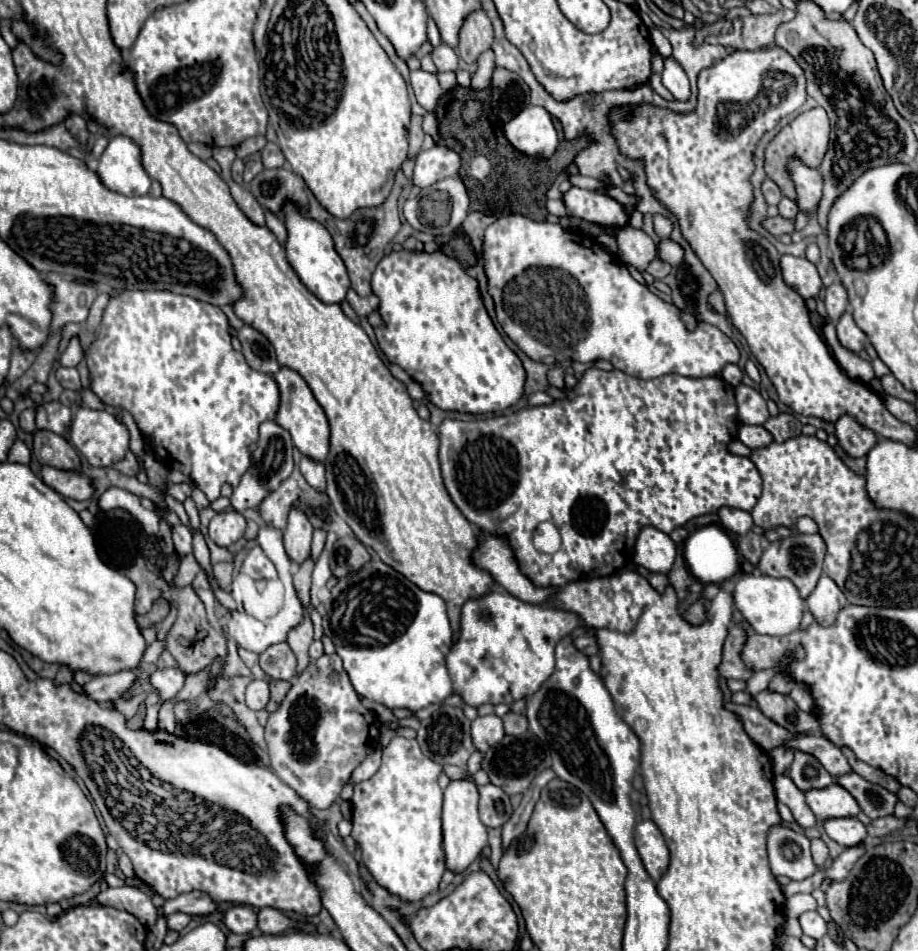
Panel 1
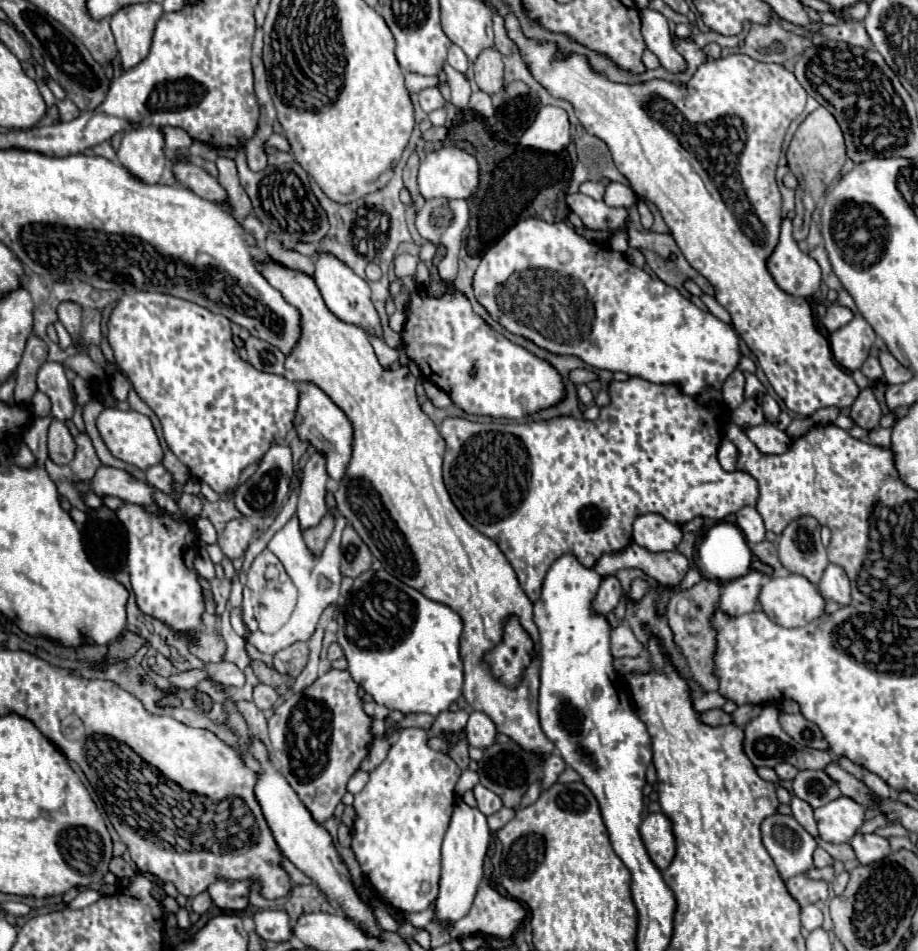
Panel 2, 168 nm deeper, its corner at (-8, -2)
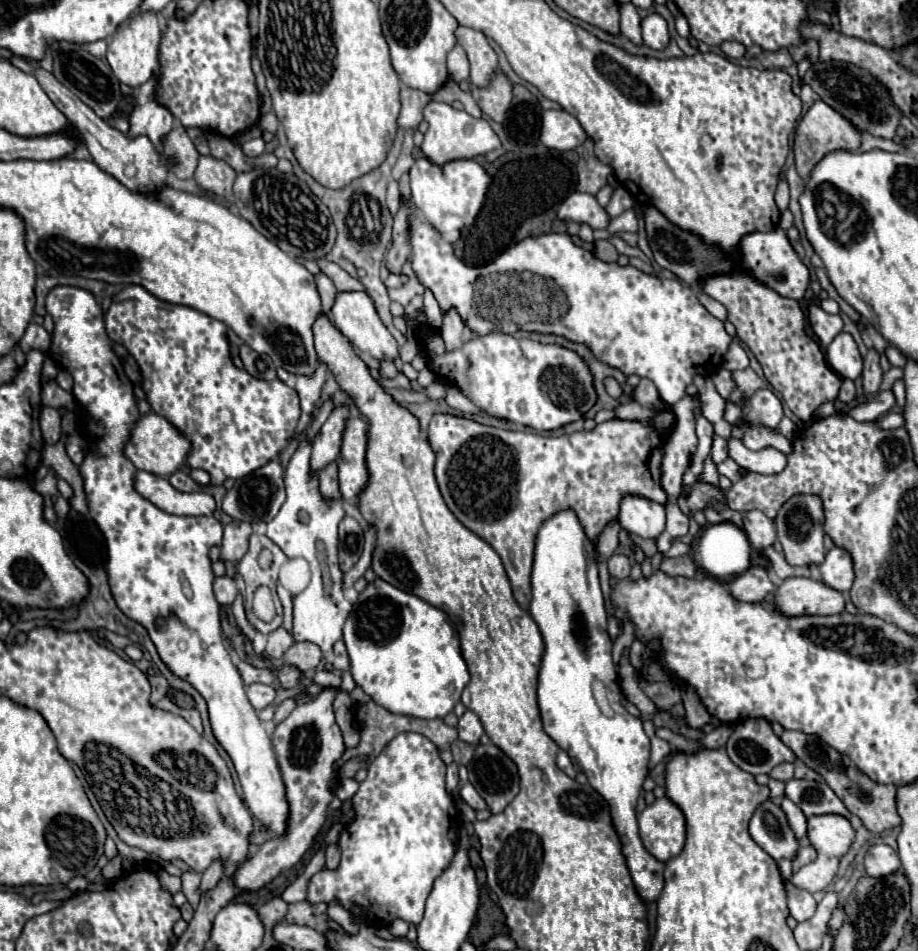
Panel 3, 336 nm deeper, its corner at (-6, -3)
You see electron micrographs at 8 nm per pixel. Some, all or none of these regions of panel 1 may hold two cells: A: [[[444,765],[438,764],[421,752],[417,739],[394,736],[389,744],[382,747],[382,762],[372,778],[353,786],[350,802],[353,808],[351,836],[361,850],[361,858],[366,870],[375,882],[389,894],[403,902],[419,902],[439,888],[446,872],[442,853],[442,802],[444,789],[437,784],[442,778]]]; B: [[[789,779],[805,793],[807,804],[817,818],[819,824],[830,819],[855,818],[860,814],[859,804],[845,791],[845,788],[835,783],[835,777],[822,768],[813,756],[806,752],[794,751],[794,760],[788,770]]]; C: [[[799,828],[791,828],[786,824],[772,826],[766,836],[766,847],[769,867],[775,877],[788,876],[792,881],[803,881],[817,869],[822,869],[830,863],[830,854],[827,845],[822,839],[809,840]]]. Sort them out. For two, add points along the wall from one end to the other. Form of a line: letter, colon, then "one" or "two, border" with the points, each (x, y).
A: one
B: two, border (834, 783), (826, 787), (809, 790), (805, 793)
C: two, border (810, 840), (809, 850), (812, 861), (818, 868)

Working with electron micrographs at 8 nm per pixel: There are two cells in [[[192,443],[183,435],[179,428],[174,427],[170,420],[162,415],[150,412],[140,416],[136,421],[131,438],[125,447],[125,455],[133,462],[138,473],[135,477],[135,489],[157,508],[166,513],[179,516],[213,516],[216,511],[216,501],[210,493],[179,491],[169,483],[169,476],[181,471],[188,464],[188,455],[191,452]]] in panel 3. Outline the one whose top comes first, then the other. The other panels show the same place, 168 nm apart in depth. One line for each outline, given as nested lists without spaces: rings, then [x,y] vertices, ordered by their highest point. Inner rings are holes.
[[[150,412],[140,416],[139,420],[136,421],[124,453],[138,470],[169,478],[176,471],[181,471],[186,463],[188,464],[191,448],[192,443],[188,437],[183,435],[179,428],[174,427],[170,420],[165,419],[162,415]]]
[[[138,470],[135,489],[157,508],[179,516],[213,516],[216,501],[210,493],[179,491],[169,483],[168,478]]]

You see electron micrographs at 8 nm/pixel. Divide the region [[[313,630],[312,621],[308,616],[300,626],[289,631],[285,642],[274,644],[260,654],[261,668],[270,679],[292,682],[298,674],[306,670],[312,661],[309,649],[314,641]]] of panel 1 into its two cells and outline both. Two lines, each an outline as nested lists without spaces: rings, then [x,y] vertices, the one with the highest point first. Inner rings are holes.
[[[306,617],[300,626],[296,626],[295,629],[289,631],[288,638],[286,640],[291,650],[295,653],[297,659],[298,674],[301,674],[306,670],[307,665],[312,661],[309,654],[311,643],[314,641],[314,628],[310,617]]]
[[[287,642],[274,644],[260,654],[262,670],[270,679],[294,681],[298,677],[297,659]]]

